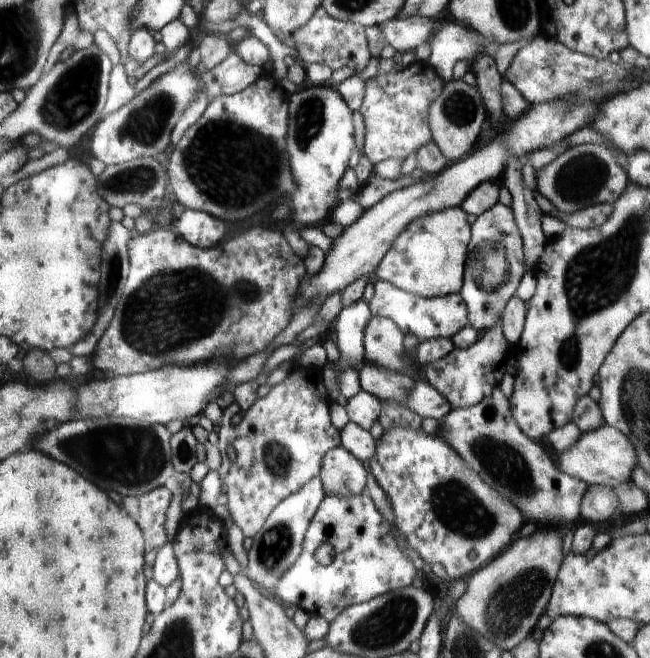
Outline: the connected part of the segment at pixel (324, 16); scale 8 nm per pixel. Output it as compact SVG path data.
M325 6L319 8L317 16L313 16L313 20L305 28L297 30L291 38L297 42L295 48L301 54L297 58L297 62L303 64L303 66L309 66L309 64L315 64L315 62L329 66L331 70L351 66L351 68L355 68L355 74L361 74L361 72L365 72L365 68L371 62L365 26L355 24L355 22L341 22L341 20L333 18Z

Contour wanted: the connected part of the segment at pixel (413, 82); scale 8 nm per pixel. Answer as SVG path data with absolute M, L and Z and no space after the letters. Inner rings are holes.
M415 62L405 70L391 70L391 74L379 72L377 78L369 80L367 98L361 108L367 126L361 152L367 154L373 164L379 164L387 158L405 160L409 154L425 148L425 144L431 144L431 108L441 92L445 92L445 86L445 78L431 62Z

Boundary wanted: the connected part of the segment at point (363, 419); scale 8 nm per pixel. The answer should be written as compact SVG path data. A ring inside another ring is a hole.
M359 392L357 396L353 396L351 400L345 400L345 410L349 414L349 420L359 424L365 430L371 430L375 420L381 420L385 404L381 398L369 394L369 392Z

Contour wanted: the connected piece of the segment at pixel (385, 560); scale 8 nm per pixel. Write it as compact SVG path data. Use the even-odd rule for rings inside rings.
M369 492L357 498L327 496L305 538L305 552L283 576L275 594L293 608L301 608L309 616L319 614L333 624L355 604L367 604L387 592L409 588L419 576L419 566L403 552L393 524L379 512ZM323 544L331 544L335 550L335 558L329 566L315 562L315 550Z

